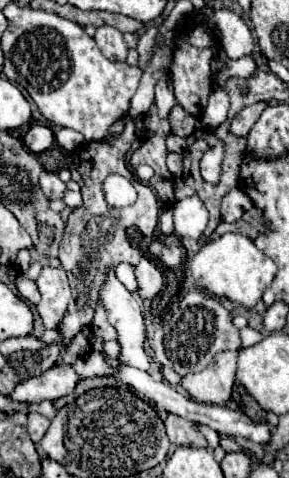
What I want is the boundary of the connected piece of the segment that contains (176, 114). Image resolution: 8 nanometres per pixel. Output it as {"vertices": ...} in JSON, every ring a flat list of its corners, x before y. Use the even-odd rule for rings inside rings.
{"vertices":[[175,105,171,111,169,111,169,125,171,125,171,131,173,135,177,137,189,137,193,135,201,125,201,119,193,117,191,113,187,113,181,105]]}

